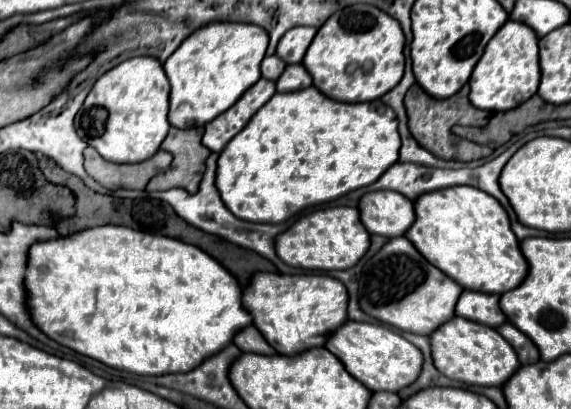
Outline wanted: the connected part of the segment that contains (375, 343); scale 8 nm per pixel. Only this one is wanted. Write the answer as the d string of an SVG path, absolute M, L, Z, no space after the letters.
M344 323L334 335L330 335L326 349L334 353L344 363L346 371L362 385L366 385L370 391L398 393L400 389L412 385L420 377L424 365L424 357L418 347L414 347L396 331L376 323Z

